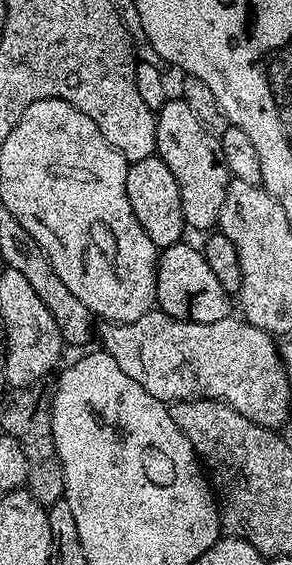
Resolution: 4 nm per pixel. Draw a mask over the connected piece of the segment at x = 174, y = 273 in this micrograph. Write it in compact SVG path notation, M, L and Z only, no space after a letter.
M179 243L161 250L158 255L158 282L156 283L156 305L169 317L177 321L192 323L216 323L231 316L232 294L224 291L224 286L216 280L216 275L208 267L208 259L201 248Z

